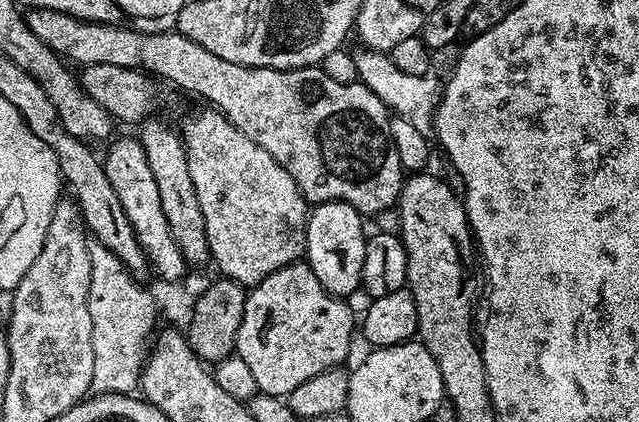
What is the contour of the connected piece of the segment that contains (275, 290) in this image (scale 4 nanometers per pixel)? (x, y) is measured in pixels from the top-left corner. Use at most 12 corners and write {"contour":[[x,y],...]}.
{"contour":[[309,264],[246,295],[236,355],[288,395],[350,353],[350,309]]}

